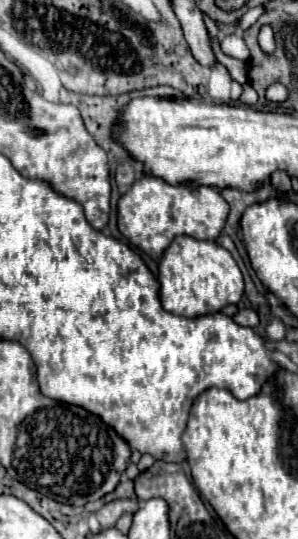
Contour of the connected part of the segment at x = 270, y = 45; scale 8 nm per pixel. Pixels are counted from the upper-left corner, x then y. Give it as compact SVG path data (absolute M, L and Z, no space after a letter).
M264 25L258 33L258 43L260 43L260 49L264 49L264 53L274 53L276 49L276 41L274 41L274 33L272 33L272 27L270 25Z

